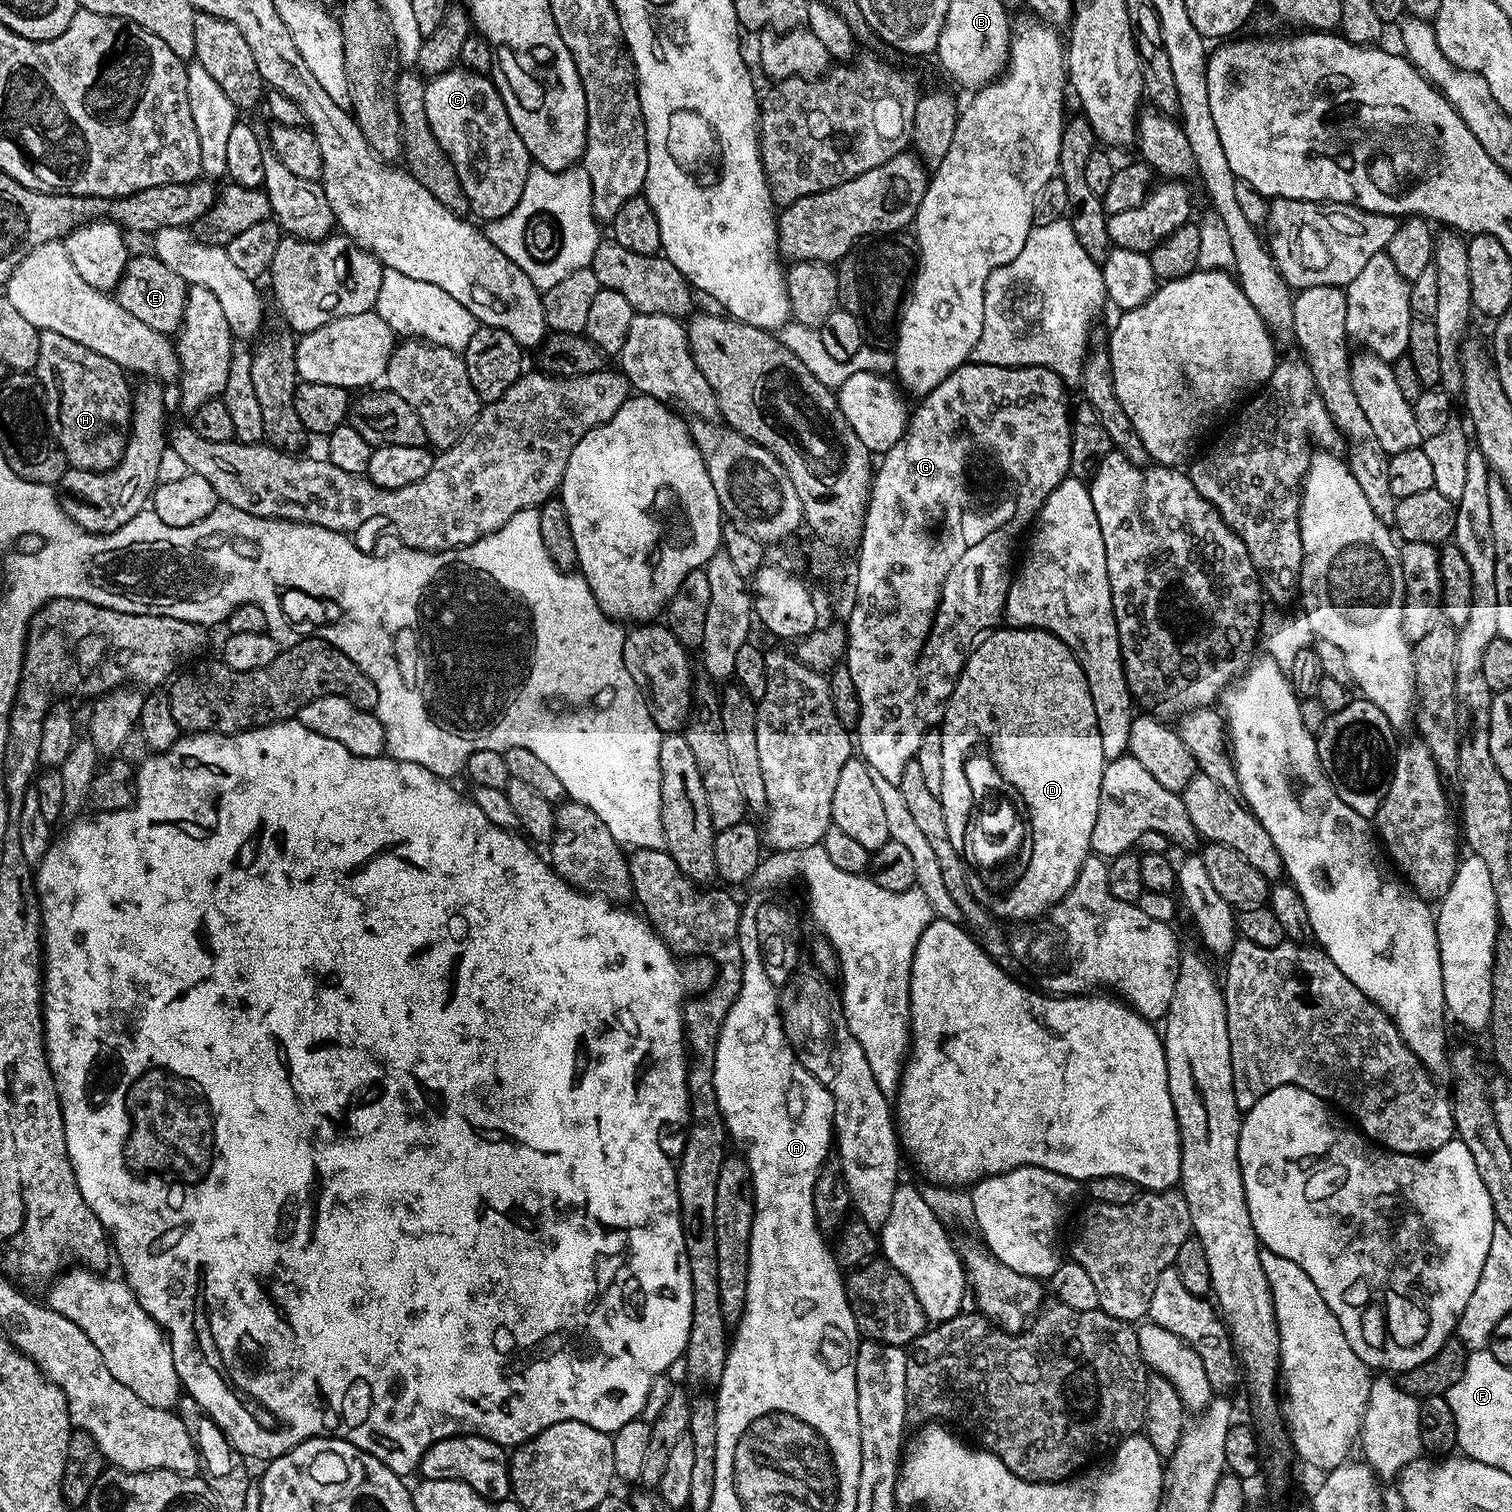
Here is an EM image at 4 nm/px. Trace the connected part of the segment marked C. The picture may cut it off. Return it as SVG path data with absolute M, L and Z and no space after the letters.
M457 66L440 76L431 77L425 86L426 117L429 119L433 134L452 160L471 204L471 211L480 215L484 222L491 222L510 214L522 198L526 186L528 171L534 167L531 154L526 150L526 142L514 128L510 114L500 97L495 83L482 72L473 72L471 68Z

